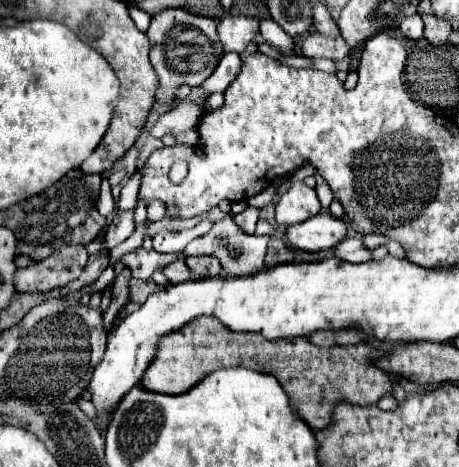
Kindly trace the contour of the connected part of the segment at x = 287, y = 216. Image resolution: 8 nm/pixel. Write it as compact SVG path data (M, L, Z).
M294 182L276 204L276 222L282 226L298 224L310 216L316 216L318 212L320 202L316 198L316 192L304 182Z

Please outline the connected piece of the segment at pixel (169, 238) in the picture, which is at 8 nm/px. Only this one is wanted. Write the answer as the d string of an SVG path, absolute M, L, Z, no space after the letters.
M202 220L196 228L192 230L182 230L182 232L168 232L162 230L152 238L153 249L158 252L180 252L190 240L194 240L200 234L206 234L212 228L210 220Z

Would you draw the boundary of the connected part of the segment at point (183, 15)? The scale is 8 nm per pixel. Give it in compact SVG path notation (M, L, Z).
M164 10L152 16L152 24L146 36L150 40L150 62L160 80L160 86L156 90L156 102L166 106L174 102L176 90L180 86L200 86L216 70L224 54L216 34L216 20L196 16L186 10Z

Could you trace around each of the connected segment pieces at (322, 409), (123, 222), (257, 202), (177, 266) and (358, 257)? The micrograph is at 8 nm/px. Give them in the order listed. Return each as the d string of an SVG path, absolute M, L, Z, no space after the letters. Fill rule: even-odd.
M198 316L192 322L188 322L186 326L182 326L180 330L174 330L170 334L160 336L158 342L158 354L154 356L154 360L150 362L150 366L146 368L140 386L144 390L150 392L158 392L158 394L182 394L186 390L190 390L194 384L198 384L206 374L218 370L218 368L228 368L228 366L244 366L256 372L264 372L264 374L272 374L282 388L286 390L288 398L290 398L290 406L292 410L312 428L312 430L322 430L324 426L330 424L330 412L332 408L342 402L348 400L352 404L376 404L384 394L392 392L392 382L390 376L386 372L382 372L380 368L376 368L372 364L372 360L376 358L376 354L380 354L378 348L370 346L370 344L356 344L356 346L332 346L332 348L320 348L316 344L312 344L308 338L304 336L296 336L296 338L278 338L278 340L268 340L258 332L234 332L228 326L224 326L218 318L214 316Z
M122 210L116 212L112 218L112 226L108 226L106 230L106 244L108 248L114 248L116 244L124 242L132 232L134 232L136 224L134 224L134 210Z
M270 185L268 188L257 194L256 196L247 200L248 206L255 208L262 208L268 205L277 194L277 188L274 185Z
M176 260L170 266L166 266L164 274L170 280L170 284L182 284L182 282L188 282L188 280L198 280L198 276L186 266L184 260Z
M346 238L332 252L336 258L346 260L346 262L368 262L370 260L370 250L362 244L360 238Z

